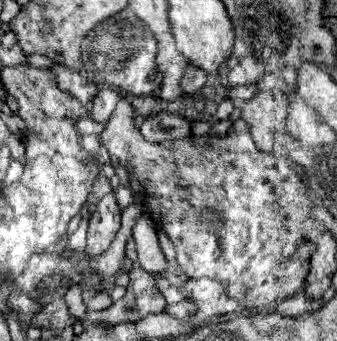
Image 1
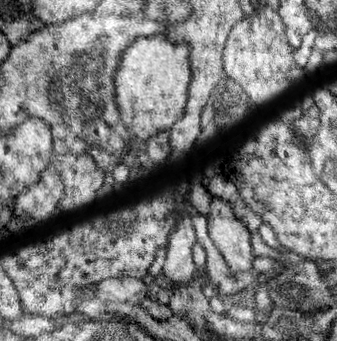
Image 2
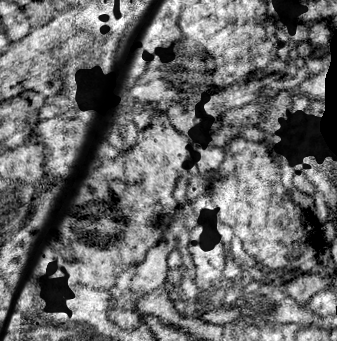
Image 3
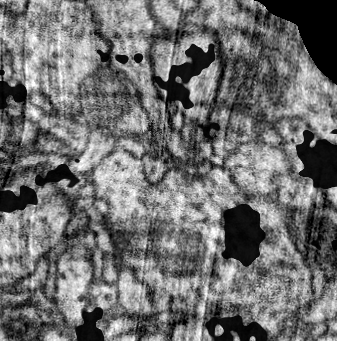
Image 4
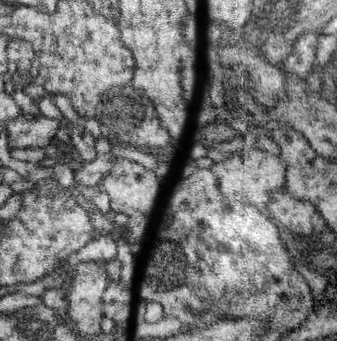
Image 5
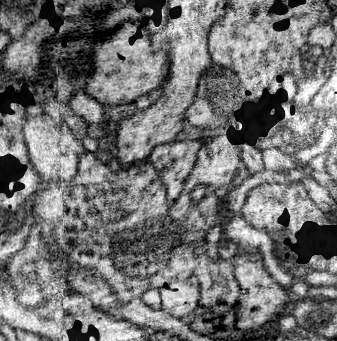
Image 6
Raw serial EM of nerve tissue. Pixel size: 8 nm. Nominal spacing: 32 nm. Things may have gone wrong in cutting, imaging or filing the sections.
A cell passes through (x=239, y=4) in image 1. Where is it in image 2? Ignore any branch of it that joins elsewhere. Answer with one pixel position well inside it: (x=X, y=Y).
(x=63, y=74)

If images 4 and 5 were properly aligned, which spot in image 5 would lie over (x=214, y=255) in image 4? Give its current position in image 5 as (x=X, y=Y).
(x=198, y=268)

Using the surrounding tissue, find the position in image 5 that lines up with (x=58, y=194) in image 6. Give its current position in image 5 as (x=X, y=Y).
(x=244, y=215)

